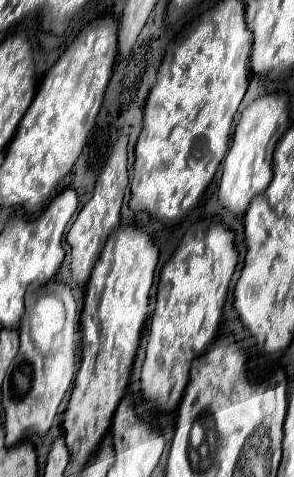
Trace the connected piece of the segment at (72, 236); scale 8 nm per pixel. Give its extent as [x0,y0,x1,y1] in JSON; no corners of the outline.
[67,135,127,287]

